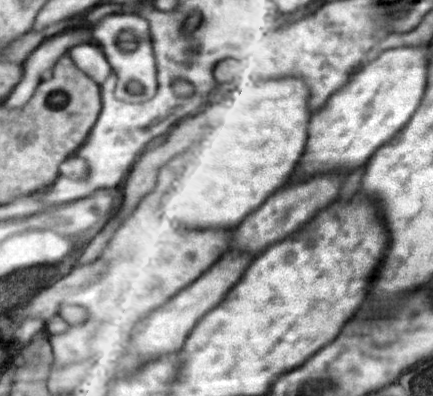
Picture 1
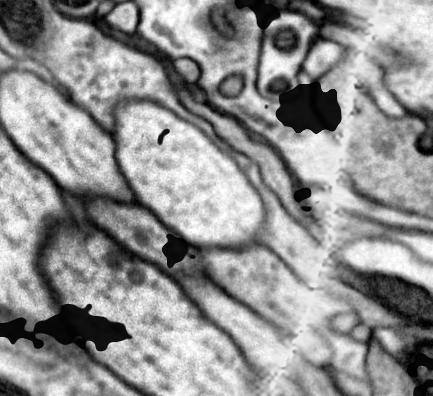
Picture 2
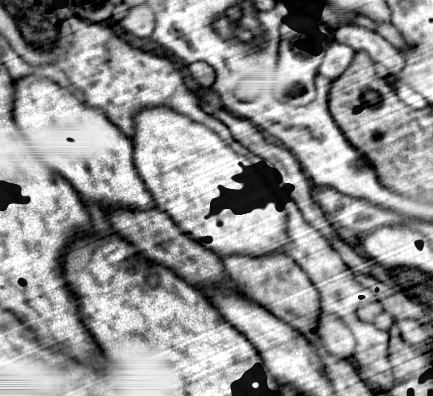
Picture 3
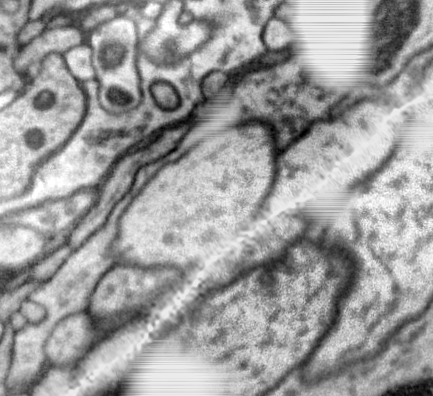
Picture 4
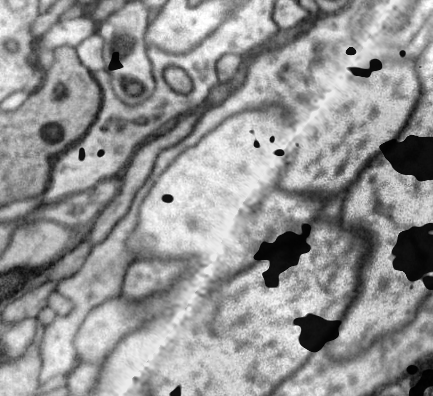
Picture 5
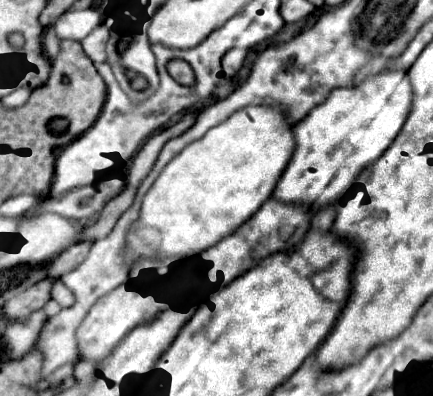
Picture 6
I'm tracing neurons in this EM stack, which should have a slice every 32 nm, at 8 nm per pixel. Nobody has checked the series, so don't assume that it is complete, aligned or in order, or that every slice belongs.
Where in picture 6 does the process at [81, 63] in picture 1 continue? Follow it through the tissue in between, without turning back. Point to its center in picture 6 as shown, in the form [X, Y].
[95, 46]

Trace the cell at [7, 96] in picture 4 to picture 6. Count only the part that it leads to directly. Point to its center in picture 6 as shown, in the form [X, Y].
[16, 99]

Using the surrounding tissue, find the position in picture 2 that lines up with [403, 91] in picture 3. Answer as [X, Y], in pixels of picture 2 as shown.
[382, 100]

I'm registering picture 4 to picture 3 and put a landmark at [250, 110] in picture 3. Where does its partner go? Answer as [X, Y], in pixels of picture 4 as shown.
[163, 118]

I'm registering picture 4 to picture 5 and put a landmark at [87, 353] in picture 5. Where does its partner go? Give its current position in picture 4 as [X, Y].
[54, 360]

